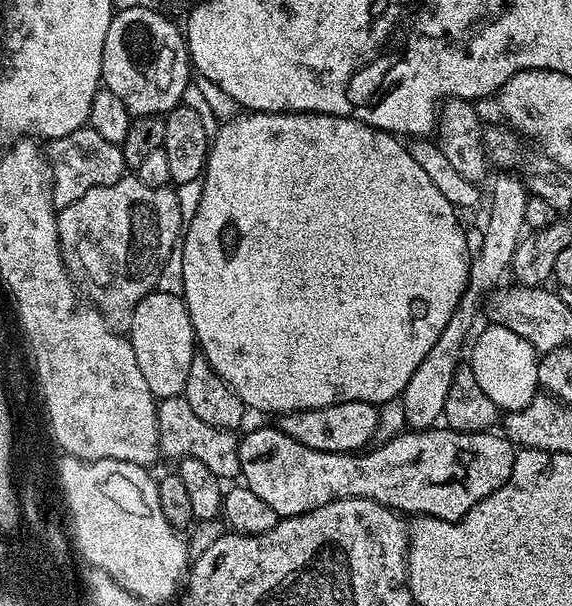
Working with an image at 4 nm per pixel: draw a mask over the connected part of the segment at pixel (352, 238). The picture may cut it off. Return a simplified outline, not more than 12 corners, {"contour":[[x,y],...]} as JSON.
{"contour":[[214,132],[181,239],[252,412],[398,400],[469,287],[394,134]]}

